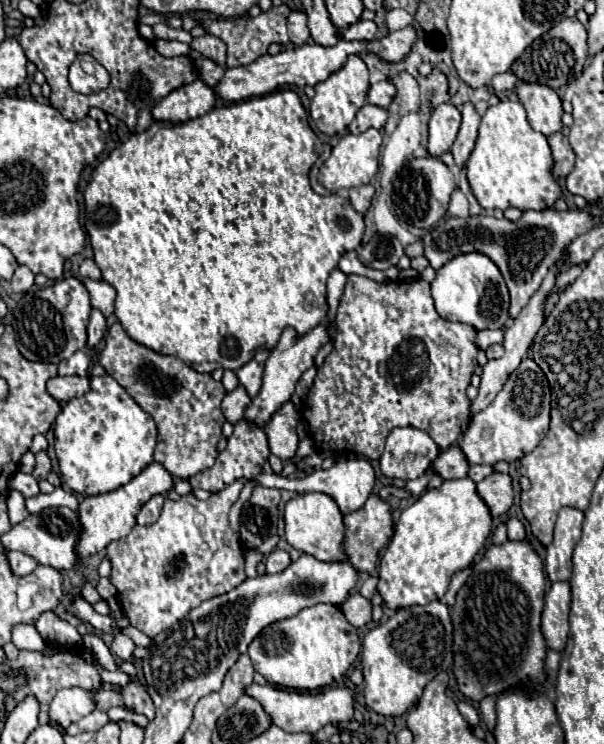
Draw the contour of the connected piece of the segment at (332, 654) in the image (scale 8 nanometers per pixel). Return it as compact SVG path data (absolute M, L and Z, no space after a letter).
M318 603L316 607L306 607L302 609L298 615L276 621L272 625L268 625L248 647L248 655L252 659L254 669L272 685L282 685L288 689L300 689L300 691L314 691L326 685L340 685L344 681L344 673L348 671L348 667L356 661L358 653L360 653L360 639L358 639L358 631L356 627L352 627L340 607L336 605L328 605L328 603Z

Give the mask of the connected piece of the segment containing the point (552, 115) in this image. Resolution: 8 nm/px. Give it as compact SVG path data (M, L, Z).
M518 83L516 93L520 97L520 103L526 109L528 123L534 131L544 133L546 137L562 131L562 103L554 89L532 85L532 83Z

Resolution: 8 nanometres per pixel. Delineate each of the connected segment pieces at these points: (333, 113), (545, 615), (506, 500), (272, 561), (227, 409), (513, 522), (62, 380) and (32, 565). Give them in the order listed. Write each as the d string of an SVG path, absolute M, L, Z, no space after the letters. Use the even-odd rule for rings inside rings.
M350 55L340 71L334 71L326 81L316 83L316 95L310 103L310 115L316 123L316 127L326 133L328 137L334 135L344 135L348 131L348 125L356 117L358 109L366 103L366 93L368 93L368 69L366 63L358 55Z
M558 581L552 583L546 593L546 603L542 611L542 633L546 645L556 651L564 651L568 639L568 615L570 615L570 583Z
M492 473L492 475L484 477L476 485L476 493L486 503L486 507L490 509L490 515L494 519L498 519L502 513L506 513L514 501L512 479L510 479L510 475L504 475L504 473Z
M274 549L274 551L266 557L266 575L280 573L280 571L284 571L288 565L290 565L290 555L288 555L286 551Z
M236 387L234 391L226 393L226 397L222 401L226 421L230 421L232 425L238 423L242 419L242 415L244 415L244 409L246 409L248 403L250 403L250 397L248 397L244 387Z
M508 519L506 525L508 525L508 539L516 539L516 541L520 541L520 539L526 537L526 533L524 533L524 525L522 525L520 519Z
M52 377L46 383L46 391L58 401L58 403L66 403L74 397L80 397L88 391L88 379L84 377Z
M12 551L8 553L8 563L10 563L10 569L16 577L24 577L28 573L32 573L36 569L36 561L24 553L18 553L18 551Z

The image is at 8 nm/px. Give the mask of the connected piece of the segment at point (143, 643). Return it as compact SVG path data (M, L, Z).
M126 625L124 629L118 629L116 633L126 633L136 645L140 645L140 647L148 647L150 645L150 639L142 633L142 631L138 631L136 627L132 627L132 625Z

